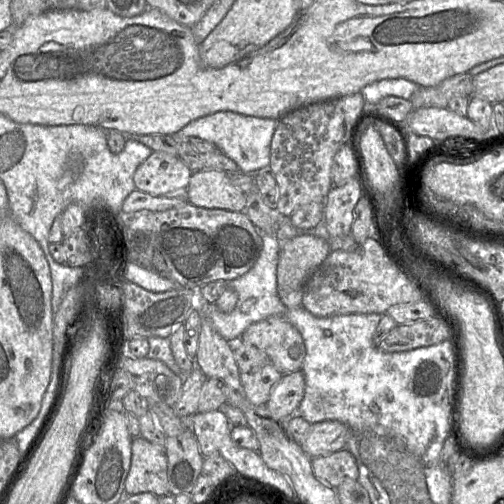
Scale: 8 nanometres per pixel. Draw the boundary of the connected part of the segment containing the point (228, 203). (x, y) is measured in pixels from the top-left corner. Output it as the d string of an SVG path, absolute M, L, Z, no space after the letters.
M221 171L193 172L185 192L189 203L202 208L243 212L247 201Z

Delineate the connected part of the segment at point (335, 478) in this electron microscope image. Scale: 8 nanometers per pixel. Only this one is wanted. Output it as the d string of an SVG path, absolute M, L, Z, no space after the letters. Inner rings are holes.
M342 449L325 456L312 458L315 476L327 486L338 487L344 481L358 479L358 466L354 456Z

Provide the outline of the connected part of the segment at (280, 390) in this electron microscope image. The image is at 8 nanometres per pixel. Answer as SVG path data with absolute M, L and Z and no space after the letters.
M301 371L283 374L273 387L265 406L269 417L287 420L298 408L305 394L305 377Z

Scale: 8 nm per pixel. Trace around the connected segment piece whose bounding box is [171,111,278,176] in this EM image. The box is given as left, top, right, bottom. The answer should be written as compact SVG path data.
M223 111L196 119L171 136L177 142L186 137L195 137L213 143L238 165L242 173L255 176L256 173L269 168L271 140L277 123L278 121L269 118Z

